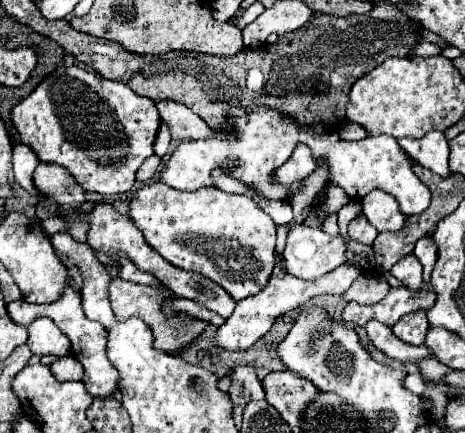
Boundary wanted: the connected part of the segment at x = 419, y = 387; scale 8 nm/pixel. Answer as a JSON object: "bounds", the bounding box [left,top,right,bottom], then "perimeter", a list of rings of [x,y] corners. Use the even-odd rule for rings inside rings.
{"bounds":[405,373,427,395],"perimeter":[[[409,373],[409,375],[405,377],[405,387],[407,387],[409,391],[421,395],[421,393],[427,389],[427,383],[425,383],[425,379],[423,379],[421,373]]]}

